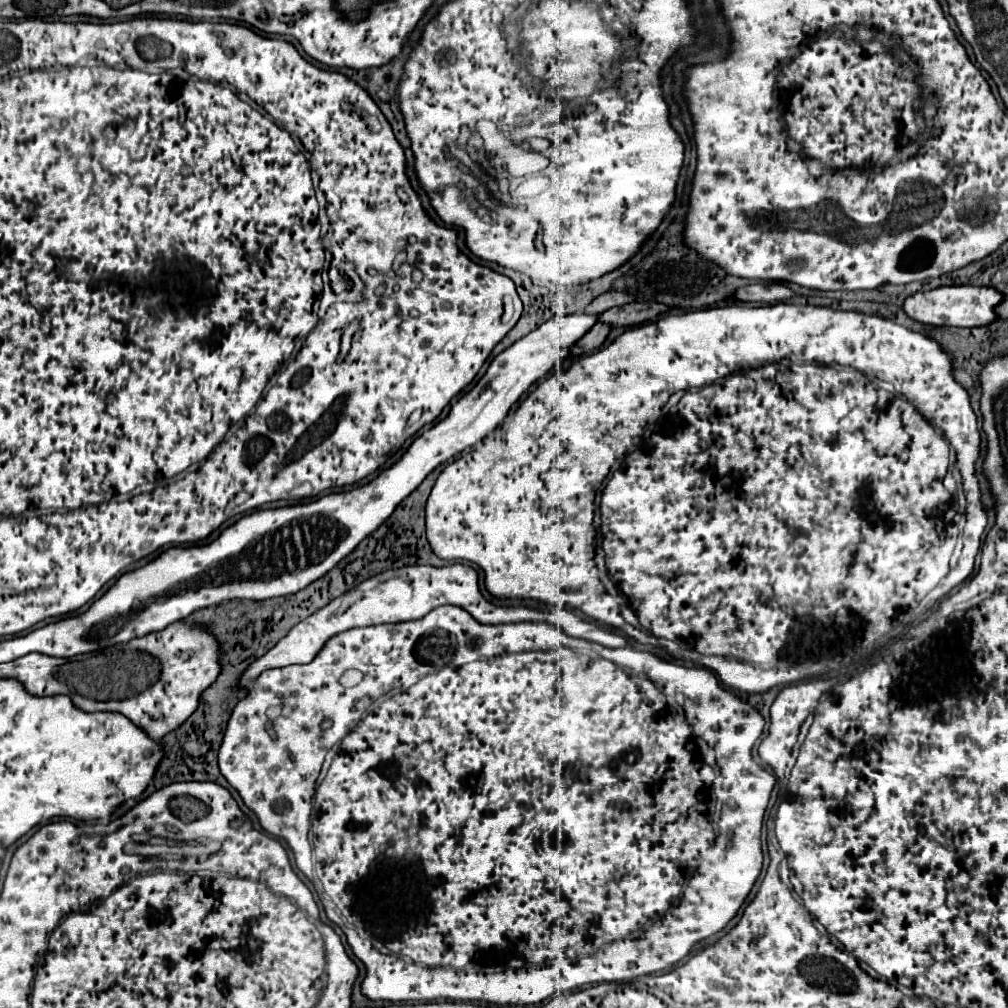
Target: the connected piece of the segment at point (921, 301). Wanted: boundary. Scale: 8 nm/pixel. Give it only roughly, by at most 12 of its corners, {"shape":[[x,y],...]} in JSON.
{"shape":[[943,286],[905,300],[909,318],[977,328],[997,320],[1003,294]]}

